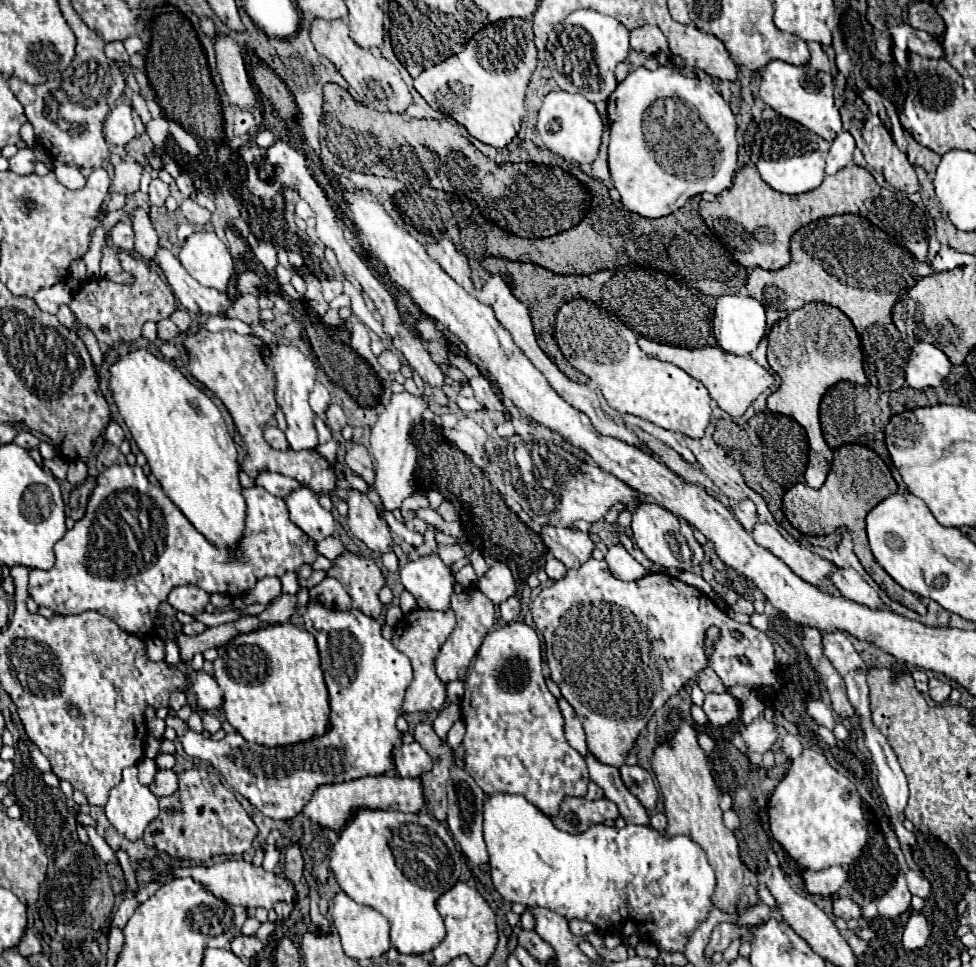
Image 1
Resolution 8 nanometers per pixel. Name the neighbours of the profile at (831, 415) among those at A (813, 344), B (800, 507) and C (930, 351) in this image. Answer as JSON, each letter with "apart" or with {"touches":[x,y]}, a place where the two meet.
{"A":{"touches":[820,404]},"B":{"touches":[878,455]},"C":{"touches":[913,387]}}

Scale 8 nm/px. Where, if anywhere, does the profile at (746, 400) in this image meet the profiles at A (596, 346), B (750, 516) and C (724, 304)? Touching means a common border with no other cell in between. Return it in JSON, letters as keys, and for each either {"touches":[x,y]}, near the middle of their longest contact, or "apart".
{"A":{"touches":[677,366]},"B":"apart","C":{"touches":[732,353]}}

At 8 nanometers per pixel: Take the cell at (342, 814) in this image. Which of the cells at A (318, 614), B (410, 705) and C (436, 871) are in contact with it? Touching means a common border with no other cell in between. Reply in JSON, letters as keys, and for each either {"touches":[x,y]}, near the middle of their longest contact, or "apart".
{"A":{"touches":[340,782]},"B":"apart","C":{"touches":[377,809]}}

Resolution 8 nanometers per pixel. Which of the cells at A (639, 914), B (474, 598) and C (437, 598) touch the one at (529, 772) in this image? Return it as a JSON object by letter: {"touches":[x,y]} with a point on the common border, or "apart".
{"A":{"touches":[524,797]},"B":{"touches":[475,654]},"C":"apart"}

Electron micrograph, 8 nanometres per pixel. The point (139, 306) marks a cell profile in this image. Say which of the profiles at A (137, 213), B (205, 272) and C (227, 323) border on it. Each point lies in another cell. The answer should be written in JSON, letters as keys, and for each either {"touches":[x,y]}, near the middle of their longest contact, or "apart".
{"A":{"touches":[143,259]},"B":"apart","C":"apart"}

